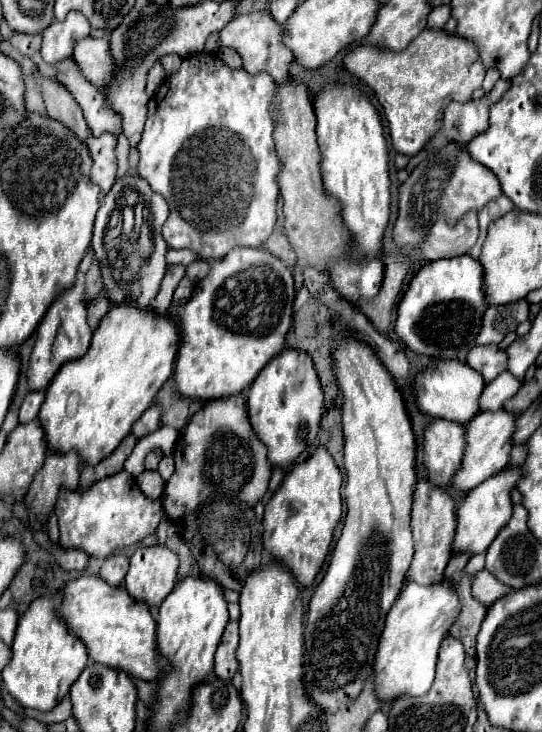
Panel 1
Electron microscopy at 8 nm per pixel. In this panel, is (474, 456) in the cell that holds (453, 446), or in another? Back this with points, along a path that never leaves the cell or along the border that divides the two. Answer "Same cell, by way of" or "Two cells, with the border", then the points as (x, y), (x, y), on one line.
Two cells, with the border (452, 490), (454, 476), (459, 472), (459, 469), (462, 467), (462, 460), (466, 449), (465, 425)

